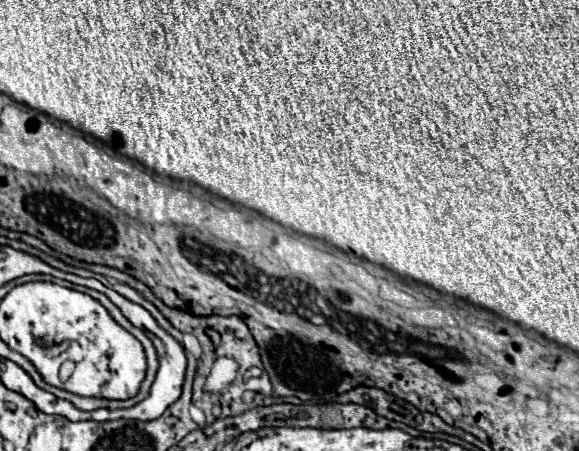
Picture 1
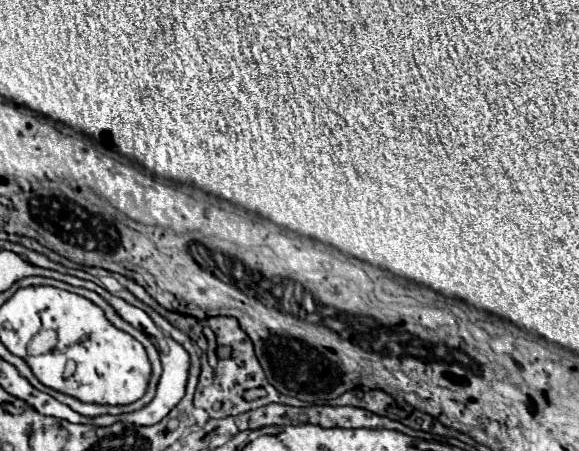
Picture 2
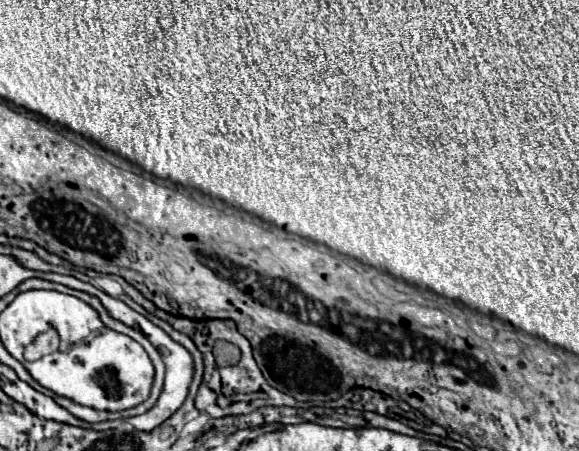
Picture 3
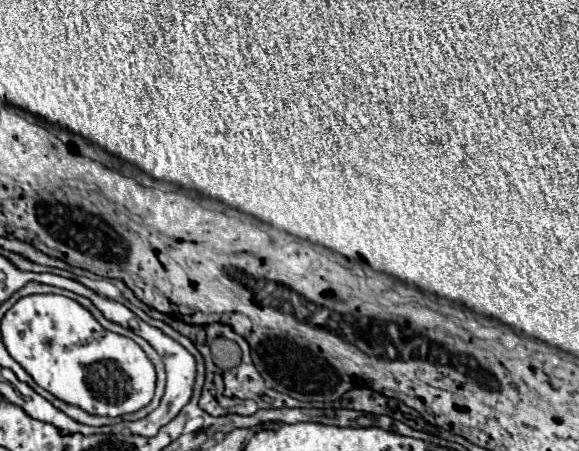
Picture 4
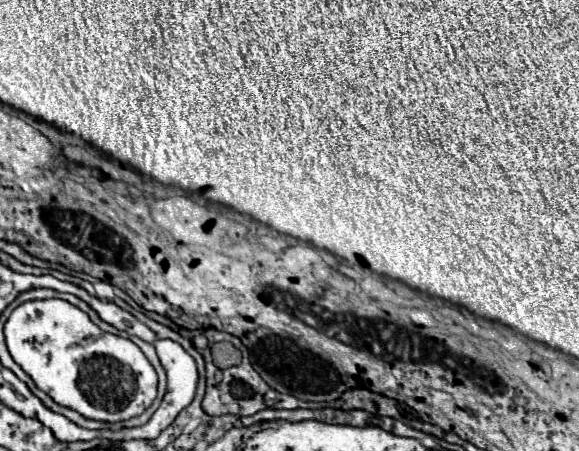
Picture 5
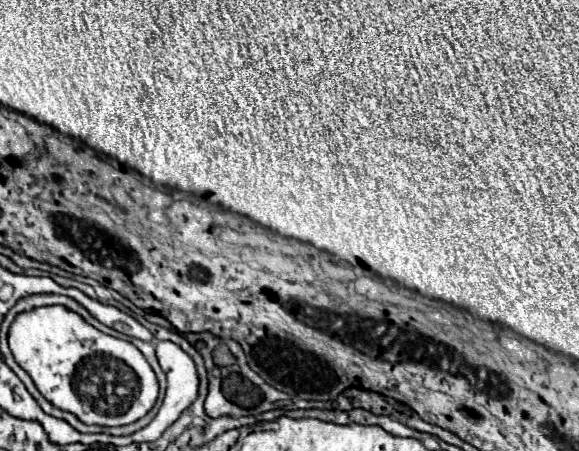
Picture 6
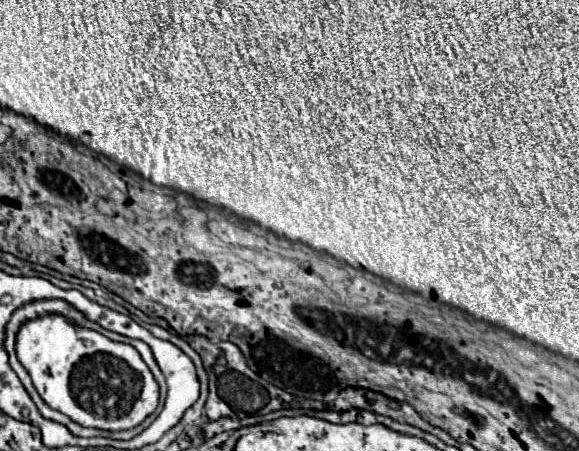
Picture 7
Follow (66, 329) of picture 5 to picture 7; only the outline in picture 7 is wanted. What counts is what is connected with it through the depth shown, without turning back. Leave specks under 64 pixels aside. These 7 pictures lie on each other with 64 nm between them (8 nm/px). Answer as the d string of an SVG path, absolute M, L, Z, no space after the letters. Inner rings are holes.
M62 314L26 320L16 334L16 356L44 402L82 426L128 430L158 406L158 384L136 348L76 326Z

